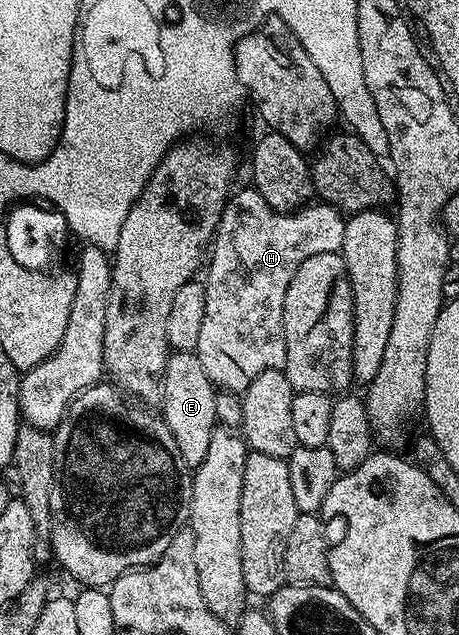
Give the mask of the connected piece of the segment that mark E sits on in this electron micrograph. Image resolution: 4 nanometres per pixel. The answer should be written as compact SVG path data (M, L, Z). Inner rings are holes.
M177 350L169 353L162 375L162 399L164 398L162 417L170 428L174 444L178 444L182 460L189 468L202 464L206 448L210 446L210 436L218 424L214 412L217 393L217 387L213 386L210 376L206 376L202 360L198 360L195 352Z

